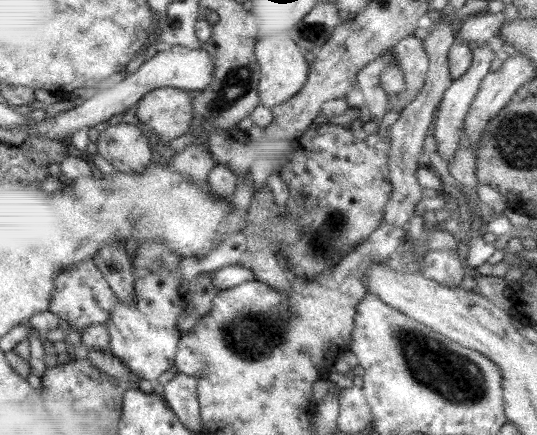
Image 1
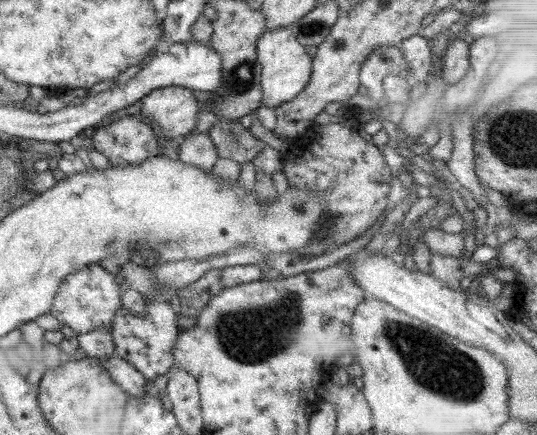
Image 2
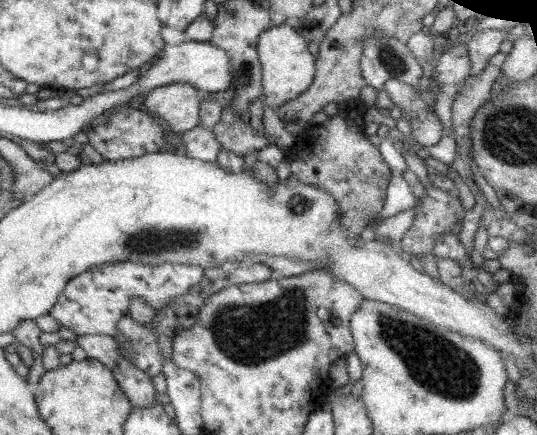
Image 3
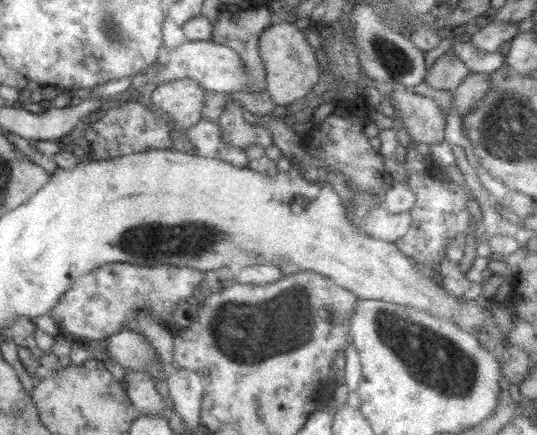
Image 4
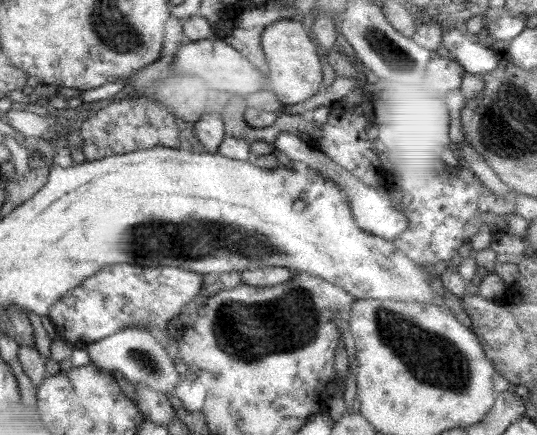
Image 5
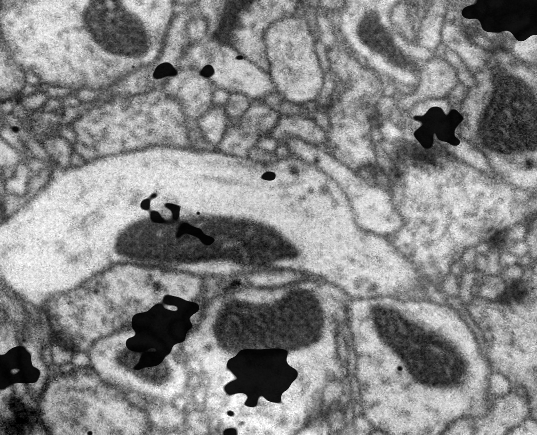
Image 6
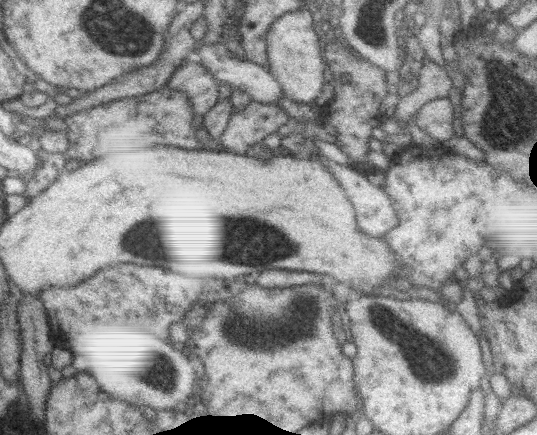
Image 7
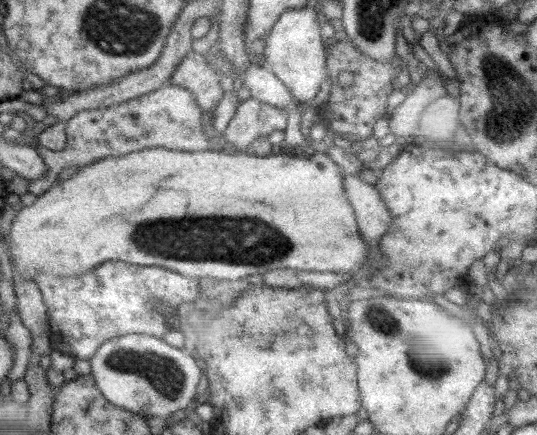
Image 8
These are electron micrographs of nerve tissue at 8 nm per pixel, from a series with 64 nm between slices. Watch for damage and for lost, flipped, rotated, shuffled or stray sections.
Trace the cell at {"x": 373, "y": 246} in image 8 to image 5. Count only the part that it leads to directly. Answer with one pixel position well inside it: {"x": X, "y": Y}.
{"x": 372, "y": 210}

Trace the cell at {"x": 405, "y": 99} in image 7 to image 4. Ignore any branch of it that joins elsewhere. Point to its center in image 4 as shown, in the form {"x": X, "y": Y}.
{"x": 449, "y": 72}

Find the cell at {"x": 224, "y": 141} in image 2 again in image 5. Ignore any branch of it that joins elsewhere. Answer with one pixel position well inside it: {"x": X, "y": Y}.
{"x": 233, "y": 116}

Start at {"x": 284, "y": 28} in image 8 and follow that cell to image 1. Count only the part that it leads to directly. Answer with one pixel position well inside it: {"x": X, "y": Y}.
{"x": 284, "y": 71}

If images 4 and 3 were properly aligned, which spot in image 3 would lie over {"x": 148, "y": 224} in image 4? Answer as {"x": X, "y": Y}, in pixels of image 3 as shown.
{"x": 148, "y": 224}

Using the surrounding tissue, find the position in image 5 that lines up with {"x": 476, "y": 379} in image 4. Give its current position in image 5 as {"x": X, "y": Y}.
{"x": 476, "y": 379}

